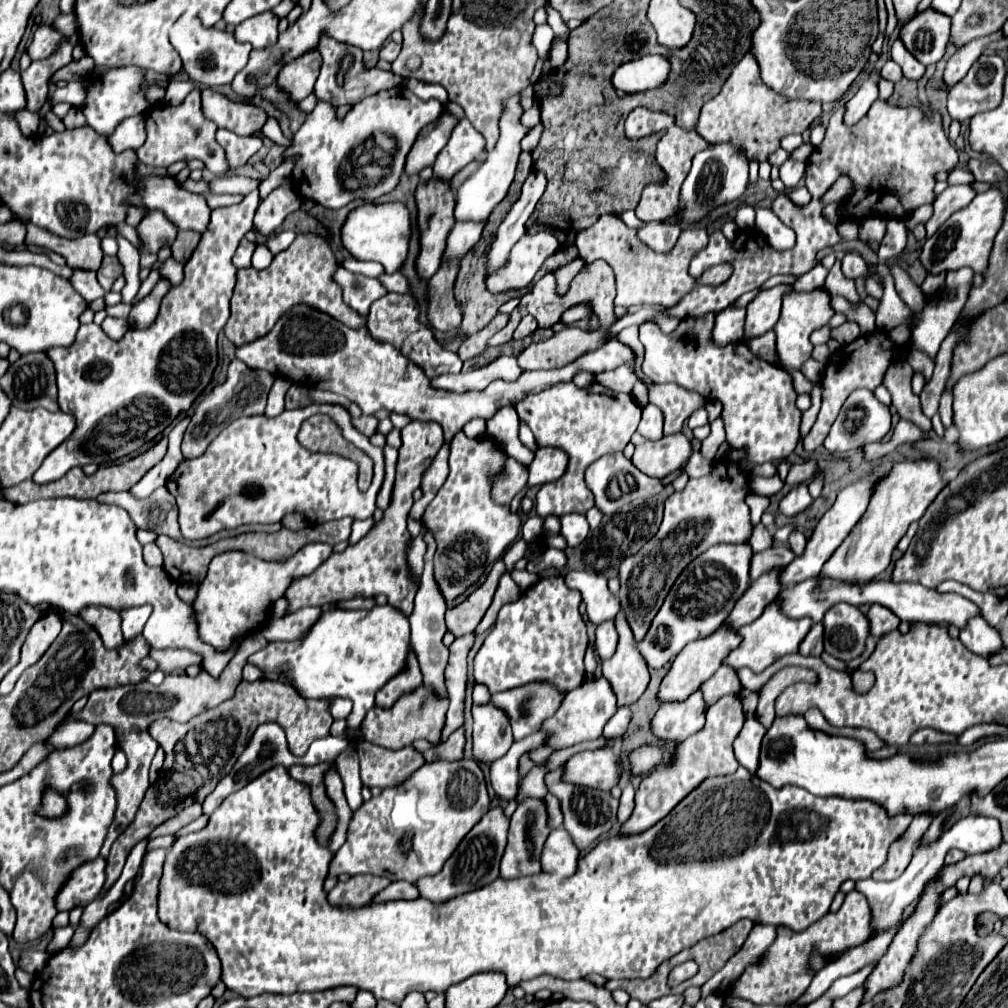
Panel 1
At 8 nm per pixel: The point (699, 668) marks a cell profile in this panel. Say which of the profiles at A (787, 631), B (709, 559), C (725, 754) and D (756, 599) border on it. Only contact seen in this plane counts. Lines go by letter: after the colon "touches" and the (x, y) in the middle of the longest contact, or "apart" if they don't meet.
A: touches (735, 648)
B: touches (699, 639)
C: apart
D: touches (730, 627)

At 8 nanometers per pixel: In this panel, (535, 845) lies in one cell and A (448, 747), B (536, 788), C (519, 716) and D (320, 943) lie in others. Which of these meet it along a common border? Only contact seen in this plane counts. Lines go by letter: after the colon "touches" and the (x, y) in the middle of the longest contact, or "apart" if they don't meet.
A: apart
B: touches (530, 798)
C: apart
D: touches (520, 877)

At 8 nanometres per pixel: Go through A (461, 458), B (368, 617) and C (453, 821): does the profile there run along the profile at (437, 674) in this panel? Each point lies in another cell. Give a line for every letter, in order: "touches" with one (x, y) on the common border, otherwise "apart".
A: touches (434, 564)
B: touches (410, 633)
C: apart

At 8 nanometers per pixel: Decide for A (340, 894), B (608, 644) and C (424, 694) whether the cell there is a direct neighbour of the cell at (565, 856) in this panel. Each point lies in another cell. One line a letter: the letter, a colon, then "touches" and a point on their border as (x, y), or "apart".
A: apart
B: apart
C: apart

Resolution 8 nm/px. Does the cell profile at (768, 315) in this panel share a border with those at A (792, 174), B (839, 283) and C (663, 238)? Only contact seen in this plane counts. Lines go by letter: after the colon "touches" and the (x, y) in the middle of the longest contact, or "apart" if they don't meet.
A: apart
B: apart
C: apart

